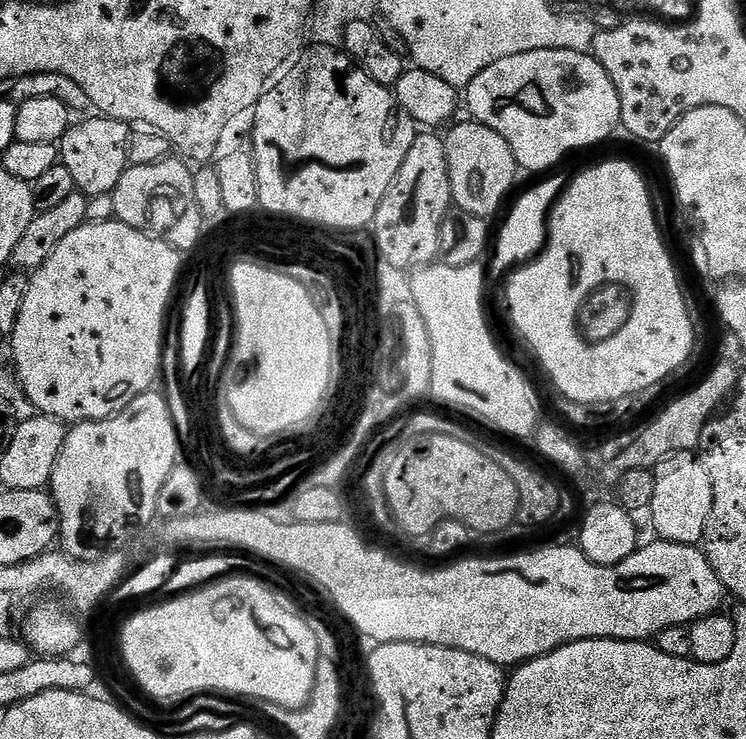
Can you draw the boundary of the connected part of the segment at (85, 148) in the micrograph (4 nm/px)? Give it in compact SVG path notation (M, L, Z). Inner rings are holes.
M93 115L93 120L73 123L58 145L58 160L70 170L77 189L91 198L98 194L112 194L122 174L130 167L128 147L134 135L133 129L122 120Z

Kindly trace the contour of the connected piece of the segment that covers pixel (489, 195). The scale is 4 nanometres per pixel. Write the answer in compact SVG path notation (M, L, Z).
M453 123L444 136L452 202L459 211L492 218L516 180L518 165L502 134L494 134L494 130L485 124L467 123Z

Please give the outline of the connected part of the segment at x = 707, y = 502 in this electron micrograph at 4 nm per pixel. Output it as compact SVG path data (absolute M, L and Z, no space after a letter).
M695 451L667 456L653 471L654 496L650 507L655 535L666 542L699 545L714 506L712 476Z

